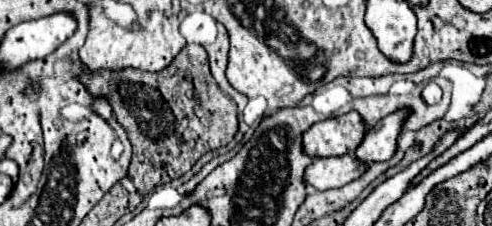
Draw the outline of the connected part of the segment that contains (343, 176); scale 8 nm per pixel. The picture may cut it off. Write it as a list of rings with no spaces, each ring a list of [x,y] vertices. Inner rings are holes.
[[[353,154],[333,156],[333,158],[315,158],[313,164],[305,170],[305,182],[317,190],[341,188],[357,180],[367,170],[367,162],[359,162]]]

